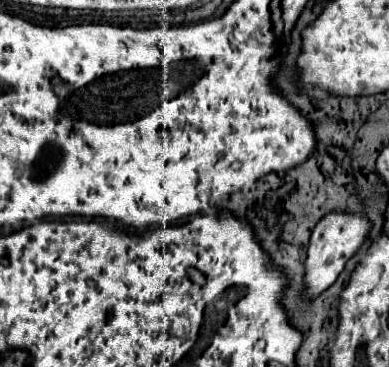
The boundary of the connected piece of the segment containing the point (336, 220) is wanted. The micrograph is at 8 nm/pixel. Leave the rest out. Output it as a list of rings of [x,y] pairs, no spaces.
[[[329,213],[325,215],[317,227],[311,233],[309,241],[309,251],[307,251],[307,261],[305,261],[305,275],[303,275],[303,285],[305,285],[305,297],[315,299],[321,295],[343,271],[347,259],[361,247],[369,233],[371,223],[361,217],[361,215],[347,215],[347,213]]]

